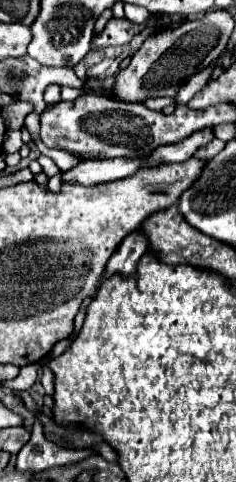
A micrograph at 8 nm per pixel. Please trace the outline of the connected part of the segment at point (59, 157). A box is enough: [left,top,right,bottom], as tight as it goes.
[35,139,81,171]

